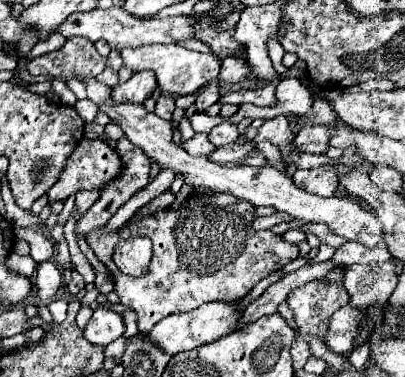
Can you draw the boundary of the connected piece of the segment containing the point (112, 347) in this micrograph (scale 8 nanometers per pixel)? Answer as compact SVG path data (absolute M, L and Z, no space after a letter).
M118 337L114 343L110 343L106 347L106 357L112 357L112 359L120 361L122 353L124 353L124 343L126 343L126 337Z

